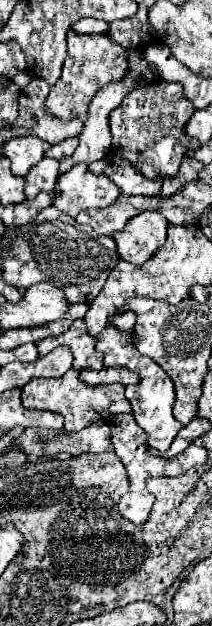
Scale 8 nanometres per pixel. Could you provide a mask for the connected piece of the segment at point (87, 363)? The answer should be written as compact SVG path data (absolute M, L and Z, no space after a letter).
M76 319L70 329L56 337L46 337L44 341L38 341L40 355L50 353L58 345L68 345L74 353L74 367L76 369L102 369L102 357L96 353L96 339L88 335L86 325L82 319Z

